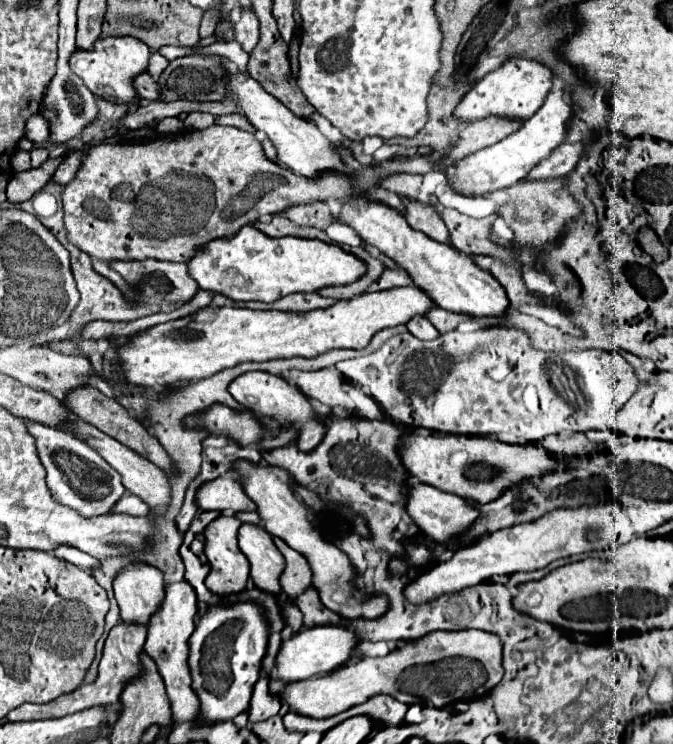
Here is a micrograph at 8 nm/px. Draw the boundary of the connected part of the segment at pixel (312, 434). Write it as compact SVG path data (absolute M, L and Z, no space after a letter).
M245 372L241 376L237 376L231 384L229 384L229 394L241 404L241 406L247 406L255 412L259 412L261 416L271 416L275 418L279 424L285 424L285 426L293 426L297 430L297 444L299 444L299 450L303 452L309 452L313 450L323 434L325 434L325 426L321 424L321 420L317 420L317 414L313 412L311 404L307 402L305 394L289 384L283 376L273 376L269 372Z

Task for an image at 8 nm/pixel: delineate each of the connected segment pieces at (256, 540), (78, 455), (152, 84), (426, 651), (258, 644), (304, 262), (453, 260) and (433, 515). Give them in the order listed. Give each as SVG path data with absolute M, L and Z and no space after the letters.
M241 524L239 528L239 548L251 564L253 582L267 590L279 592L279 574L283 570L283 556L273 544L273 536L257 524Z
M25 420L25 424L35 438L39 460L47 470L47 486L51 488L51 496L55 496L59 504L99 504L99 514L109 512L109 508L121 498L125 490L119 472L113 470L103 458L99 458L99 454L83 440L33 420Z
M141 72L139 76L135 76L133 88L141 100L157 100L159 98L159 86L147 72Z
M439 630L429 632L417 640L409 640L383 658L365 656L357 662L345 664L329 676L315 676L309 680L285 684L283 692L291 710L311 718L327 718L355 704L361 704L375 694L395 696L403 704L441 708L457 700L485 696L501 682L501 678L501 642L495 634L483 630Z
M233 602L229 606L213 604L199 610L195 618L195 632L189 638L189 672L191 688L199 698L197 728L233 720L249 708L253 684L259 678L261 662L267 652L269 620L265 608L255 602Z
M243 226L231 240L211 240L187 262L189 276L201 290L223 294L235 302L275 302L293 292L319 292L327 286L353 284L365 276L367 264L337 244L305 238L269 238L255 226Z
M347 198L335 220L351 226L365 244L375 246L385 256L397 260L413 276L415 286L423 288L439 308L477 318L503 318L507 314L509 298L491 272L475 266L453 246L439 244L423 232L415 232L405 216L387 208L387 204L367 204L367 200Z
M405 482L401 486L401 496L405 498L405 508L407 508L407 514L411 516L411 520L419 526L419 530L425 536L429 536L435 542L443 542L443 540L449 540L451 536L459 536L459 532L463 532L467 528L467 524L471 524L479 516L479 512L475 512L475 508L471 508L463 498L441 492L433 486L421 484L421 482L417 482L417 484Z

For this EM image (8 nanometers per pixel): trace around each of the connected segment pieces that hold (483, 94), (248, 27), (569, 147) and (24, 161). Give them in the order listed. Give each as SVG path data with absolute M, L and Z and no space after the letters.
M513 58L503 62L497 70L481 78L455 108L455 118L463 122L475 122L489 116L501 116L509 120L529 120L545 102L549 90L553 86L553 78L549 68L523 58Z
M243 6L239 20L235 24L235 40L243 46L245 52L251 52L259 40L259 20L251 6Z
M563 142L561 148L557 148L555 152L551 152L551 156L547 156L547 160L543 160L543 164L537 164L531 170L531 176L527 176L527 180L549 180L567 176L577 166L581 154L583 154L581 142L577 144Z
M17 150L11 158L11 166L13 170L21 172L21 170L31 170L31 154L27 150Z

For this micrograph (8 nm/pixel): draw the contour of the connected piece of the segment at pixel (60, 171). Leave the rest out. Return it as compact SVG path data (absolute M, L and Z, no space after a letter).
M81 150L79 152L73 152L71 156L67 156L67 160L51 176L51 182L61 184L61 186L65 186L67 182L71 182L73 176L75 176L75 172L77 172L77 168L79 168L79 164L81 164L81 156L83 156Z

